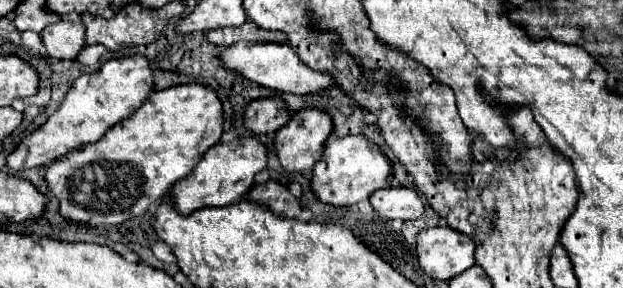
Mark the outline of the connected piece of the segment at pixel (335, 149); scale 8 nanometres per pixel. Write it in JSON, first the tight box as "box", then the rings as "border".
{"box":[312,136,392,206],"border":[[[330,136],[326,142],[324,158],[314,166],[312,190],[316,196],[332,206],[352,206],[360,200],[370,198],[372,192],[386,188],[392,176],[392,166],[378,144],[370,142],[366,136]]]}

